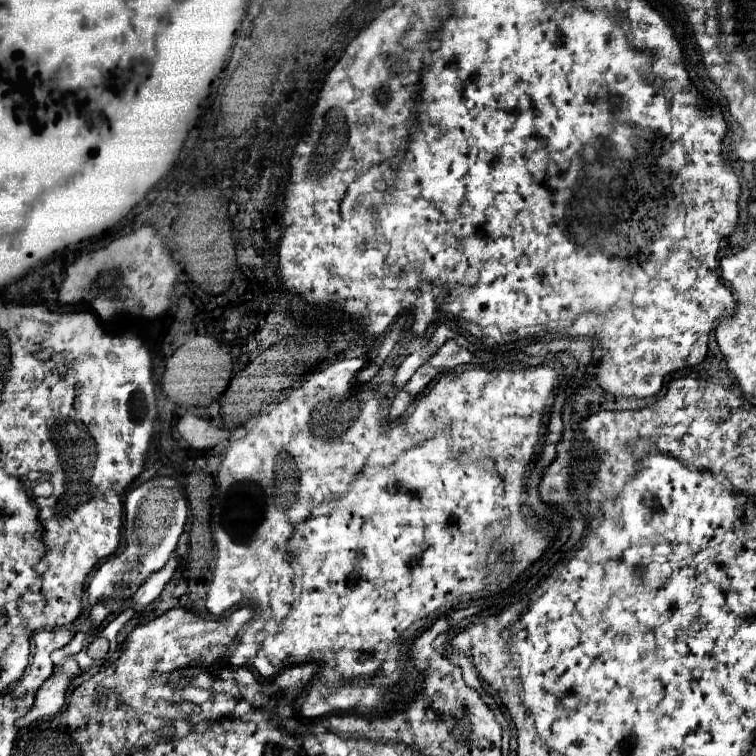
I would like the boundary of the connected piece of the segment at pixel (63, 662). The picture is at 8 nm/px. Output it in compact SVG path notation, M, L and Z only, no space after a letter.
M71 647L63 649L59 653L59 661L55 661L57 663L55 675L51 675L41 685L41 691L37 691L37 699L35 699L33 707L29 709L27 715L23 715L23 719L17 721L17 727L27 727L41 717L53 717L61 711L61 707L65 703L67 687L71 685L73 677L81 675L81 669L73 661L73 655L75 655L75 649L71 651Z

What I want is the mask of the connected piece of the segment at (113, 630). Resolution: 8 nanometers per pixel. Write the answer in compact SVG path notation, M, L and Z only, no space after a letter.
M129 607L129 609L125 609L117 619L113 619L97 637L105 637L109 643L111 643L111 647L109 647L109 655L113 655L115 651L117 651L117 633L119 633L119 629L133 617L133 613L135 613L135 609L133 607Z

